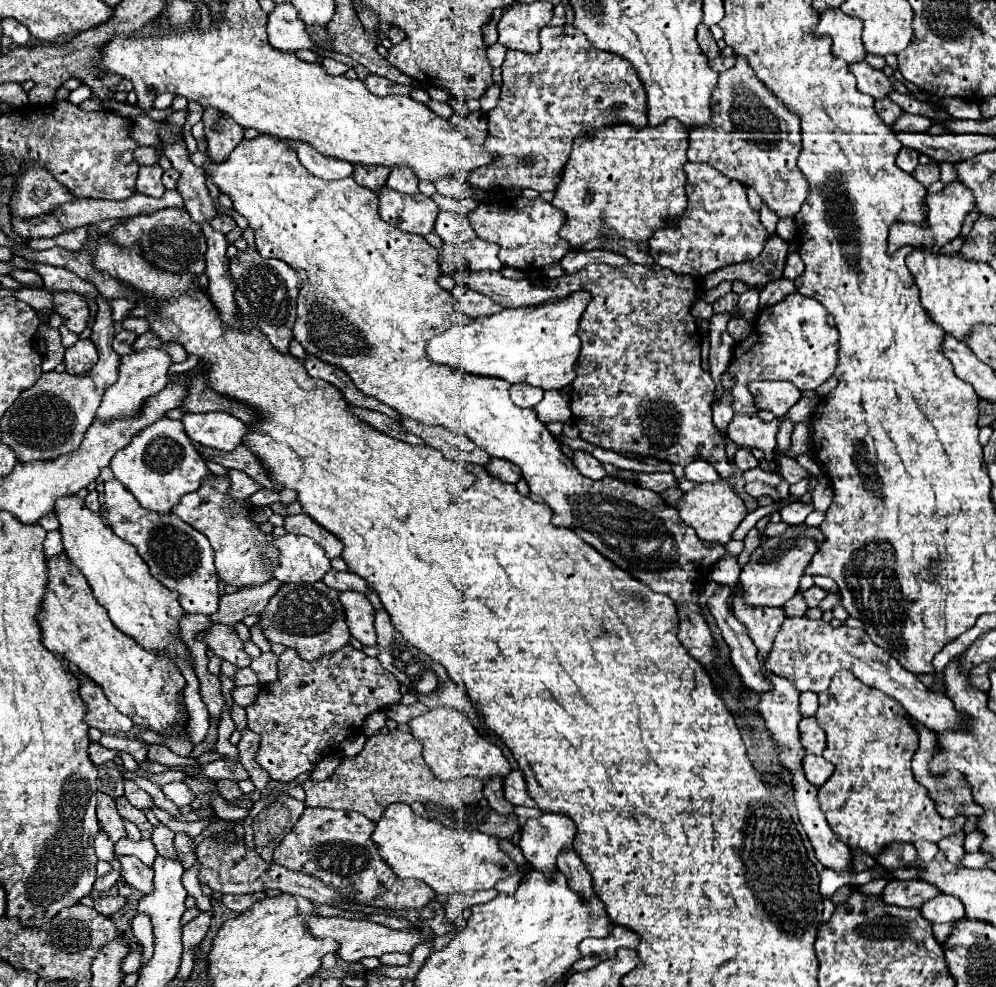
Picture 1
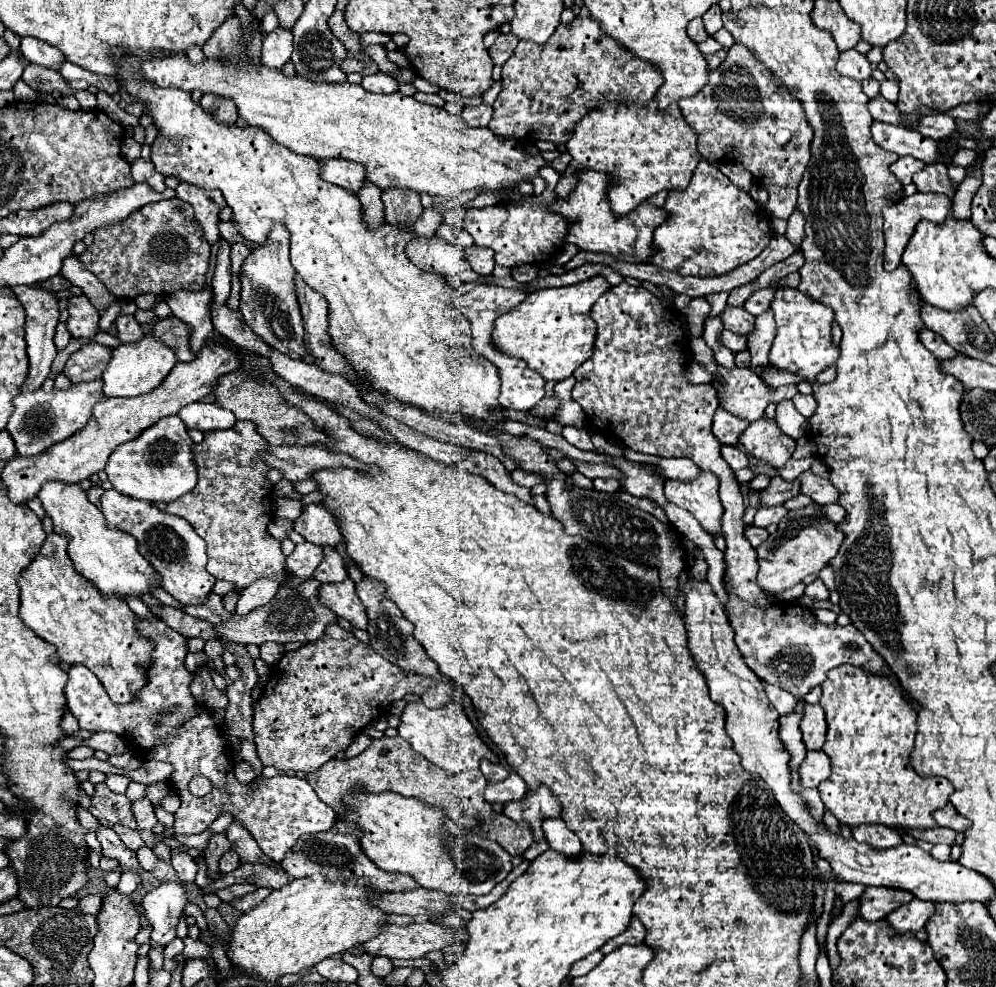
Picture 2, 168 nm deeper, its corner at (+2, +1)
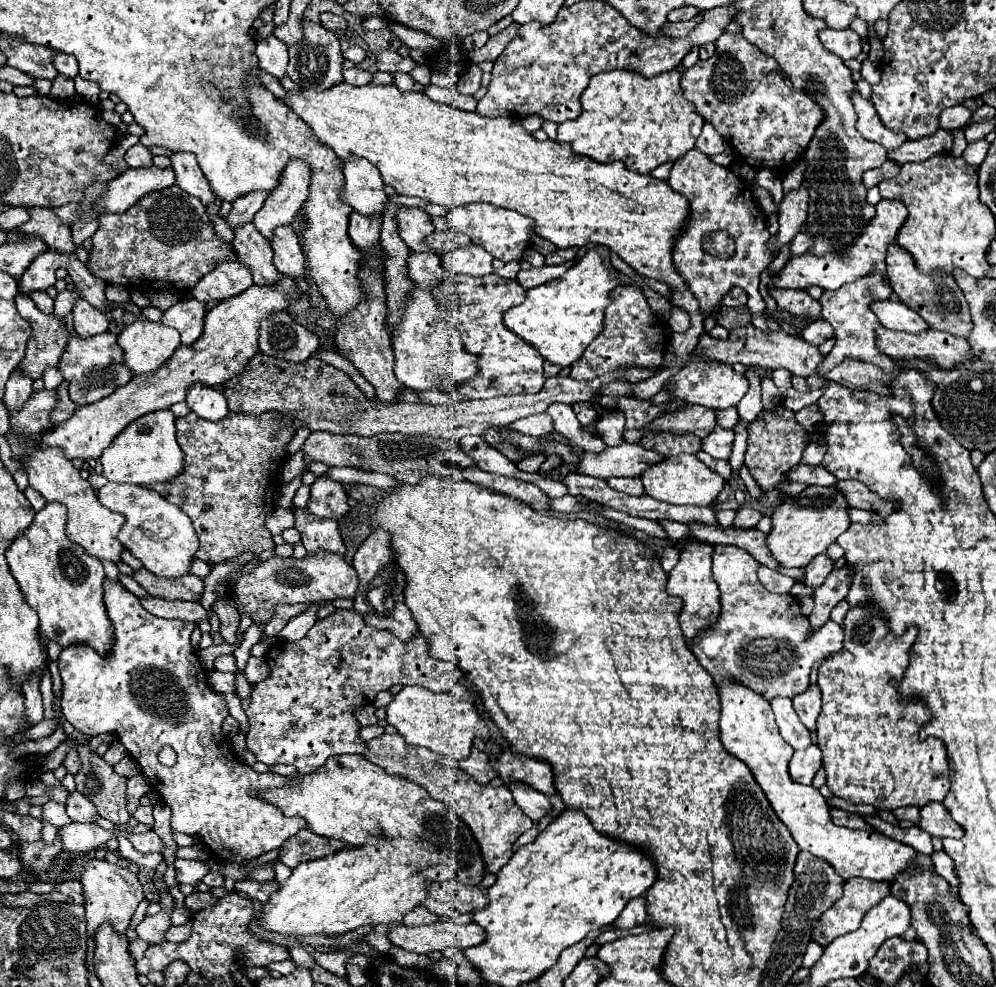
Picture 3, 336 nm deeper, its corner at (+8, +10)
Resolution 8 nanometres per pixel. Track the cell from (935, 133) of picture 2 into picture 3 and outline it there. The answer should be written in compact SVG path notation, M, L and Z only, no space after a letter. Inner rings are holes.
M952 106L952 108L944 108L944 112L940 114L940 128L946 130L956 130L962 128L964 124L968 124L972 112L966 110L964 106Z

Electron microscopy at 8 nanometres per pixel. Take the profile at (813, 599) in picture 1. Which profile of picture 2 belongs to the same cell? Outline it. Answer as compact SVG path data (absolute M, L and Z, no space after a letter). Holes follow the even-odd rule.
M818 577L814 583L810 583L808 587L806 587L806 595L808 597L812 597L812 599L828 599L828 589L826 589L826 585L822 583L822 579Z

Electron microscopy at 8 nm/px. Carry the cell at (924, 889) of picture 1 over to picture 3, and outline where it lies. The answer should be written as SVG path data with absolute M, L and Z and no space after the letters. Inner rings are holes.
M848 880L844 884L844 894L836 904L820 916L812 940L820 946L830 944L834 938L858 930L864 914L876 906L884 896L890 894L890 884L876 884L874 880Z

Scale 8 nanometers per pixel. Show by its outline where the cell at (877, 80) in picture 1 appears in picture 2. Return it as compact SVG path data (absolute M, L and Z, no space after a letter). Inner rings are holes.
M856 49L840 51L836 69L838 69L838 73L852 77L854 81L870 79L870 73L872 73L872 67L870 67L870 61L866 59L866 55L860 55Z

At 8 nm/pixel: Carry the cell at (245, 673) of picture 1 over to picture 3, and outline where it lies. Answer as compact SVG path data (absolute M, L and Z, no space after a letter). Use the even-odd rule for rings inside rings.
M228 654L228 656L218 656L216 658L216 662L214 662L214 668L216 670L220 670L220 672L236 672L236 660L234 660L234 656L232 654Z

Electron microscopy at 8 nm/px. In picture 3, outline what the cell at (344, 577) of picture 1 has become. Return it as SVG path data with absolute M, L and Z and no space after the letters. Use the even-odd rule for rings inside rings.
M294 510L296 514L296 528L302 534L302 544L308 550L308 554L316 552L332 552L338 556L344 556L344 542L338 532L338 522L336 520L318 520L302 510Z

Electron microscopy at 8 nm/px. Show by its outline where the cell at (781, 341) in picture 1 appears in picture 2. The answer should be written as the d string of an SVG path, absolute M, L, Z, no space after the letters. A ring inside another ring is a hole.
M778 287L772 301L772 311L776 315L778 333L770 349L770 365L778 369L786 369L790 373L796 373L806 379L814 379L820 371L824 371L828 365L834 365L838 359L838 347L832 345L830 327L834 321L834 313L830 307L814 301L810 295L790 289L790 287Z

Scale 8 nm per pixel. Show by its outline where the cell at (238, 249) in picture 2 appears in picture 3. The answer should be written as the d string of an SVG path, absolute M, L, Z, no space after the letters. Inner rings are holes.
M236 256L236 260L226 260L218 264L210 274L206 274L196 284L194 298L200 302L226 300L242 294L252 284L252 272L248 272L248 266L240 260L240 256Z

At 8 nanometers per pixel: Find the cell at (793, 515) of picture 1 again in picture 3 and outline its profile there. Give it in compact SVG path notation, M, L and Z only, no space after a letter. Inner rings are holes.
M744 506L744 508L738 510L738 514L736 514L736 518L734 518L734 526L736 526L736 528L754 528L754 526L760 522L762 516L764 516L764 514L762 514L760 510L754 510L754 508Z

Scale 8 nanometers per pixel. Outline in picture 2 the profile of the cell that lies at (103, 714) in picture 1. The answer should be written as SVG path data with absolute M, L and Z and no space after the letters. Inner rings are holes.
M138 617L136 627L140 637L146 637L154 643L154 651L150 665L146 667L146 685L136 693L136 699L132 703L112 703L98 677L84 665L72 665L68 669L64 695L68 701L68 709L78 719L80 729L86 729L90 733L112 731L128 739L136 751L144 751L146 761L168 761L176 767L176 775L168 779L172 791L178 791L182 799L182 805L174 815L174 833L202 833L222 813L230 813L234 821L238 821L256 839L260 849L270 859L282 861L286 851L298 841L300 835L330 829L334 825L336 813L332 807L318 799L316 791L306 779L298 779L294 775L278 775L274 779L260 777L254 781L254 789L252 783L246 785L236 781L232 773L232 751L226 745L226 737L214 713L200 705L190 693L194 673L190 673L184 665L184 657L188 653L186 637L170 629L162 619L156 617L152 617L150 621ZM194 775L204 775L212 781L212 791L208 795L194 797L188 791L188 783Z

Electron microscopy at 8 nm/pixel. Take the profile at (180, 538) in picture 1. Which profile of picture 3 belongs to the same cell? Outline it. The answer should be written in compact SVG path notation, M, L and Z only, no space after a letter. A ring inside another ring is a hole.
M108 482L108 484L104 484L104 486L98 490L98 500L100 500L100 504L102 504L104 508L124 514L126 524L122 526L118 538L124 540L124 546L144 564L146 570L150 570L152 574L156 574L156 576L160 576L160 578L168 578L168 580L174 580L174 578L180 578L180 576L190 574L192 560L194 560L194 556L196 556L196 552L198 552L198 536L196 536L196 530L194 530L190 518L188 518L178 506L170 504L166 498L162 498L160 494L156 494L156 492L150 490L150 488L132 486L132 484L118 484L118 482Z

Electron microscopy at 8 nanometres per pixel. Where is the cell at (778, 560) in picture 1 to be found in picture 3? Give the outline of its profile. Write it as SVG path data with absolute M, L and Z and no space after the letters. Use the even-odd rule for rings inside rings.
M808 486L796 496L786 496L782 504L772 512L772 530L766 536L768 550L772 558L778 562L778 568L794 568L808 566L808 562L824 554L836 538L848 530L850 520L846 514L846 500L834 488L824 486Z

